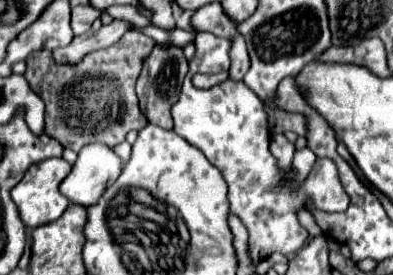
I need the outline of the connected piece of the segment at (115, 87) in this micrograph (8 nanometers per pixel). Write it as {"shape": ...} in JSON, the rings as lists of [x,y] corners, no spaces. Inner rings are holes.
{"shape":[[[129,31],[115,45],[85,55],[77,65],[53,63],[51,51],[31,53],[27,57],[25,79],[45,101],[45,133],[57,139],[65,149],[79,153],[81,147],[89,143],[115,147],[125,141],[125,135],[131,129],[141,131],[147,125],[147,119],[139,109],[135,83],[141,75],[143,61],[149,57],[153,47],[153,39],[137,31]]]}

